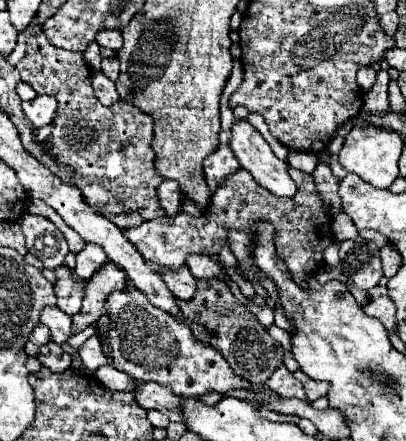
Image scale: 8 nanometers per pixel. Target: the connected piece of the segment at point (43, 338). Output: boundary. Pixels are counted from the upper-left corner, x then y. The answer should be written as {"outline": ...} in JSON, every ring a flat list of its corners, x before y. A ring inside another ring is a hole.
{"outline":[[39,323,39,325,33,329,33,333,31,333,31,337,29,337,27,345,25,345,25,351,27,351,29,355,37,355,39,349,41,349,41,345,47,345,49,337,51,337,51,335,47,333,47,325]]}

